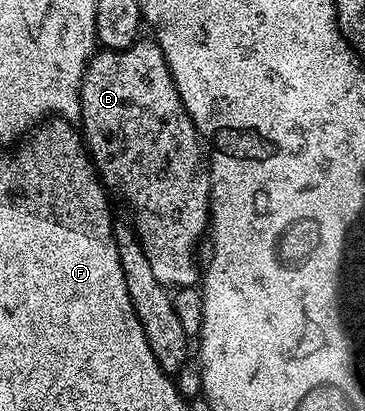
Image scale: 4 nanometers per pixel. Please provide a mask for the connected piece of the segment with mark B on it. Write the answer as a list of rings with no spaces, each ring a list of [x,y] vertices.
[[[141,38],[128,48],[123,48],[117,52],[111,50],[100,50],[89,60],[82,86],[80,87],[80,118],[79,131],[82,133],[88,155],[91,156],[101,180],[104,181],[105,189],[117,192],[122,199],[128,203],[128,208],[132,211],[130,223],[136,229],[136,236],[142,242],[142,248],[146,250],[146,258],[150,261],[150,267],[154,269],[154,278],[166,286],[173,289],[193,287],[201,279],[202,272],[196,269],[196,247],[200,244],[200,239],[205,239],[210,228],[210,209],[212,207],[212,181],[210,179],[210,168],[206,163],[206,152],[200,149],[202,137],[200,131],[194,126],[182,98],[178,94],[178,86],[174,86],[174,78],[170,74],[170,66],[166,66],[166,58],[162,50],[156,45],[155,39]]]

